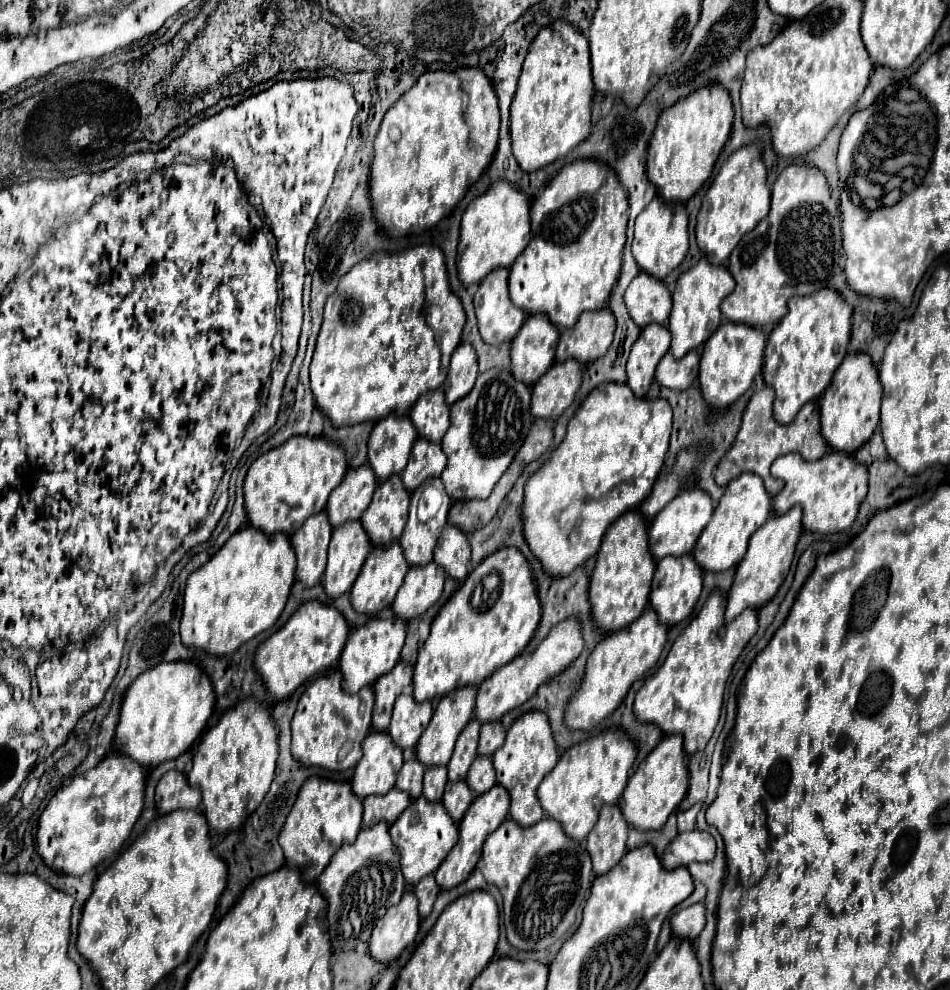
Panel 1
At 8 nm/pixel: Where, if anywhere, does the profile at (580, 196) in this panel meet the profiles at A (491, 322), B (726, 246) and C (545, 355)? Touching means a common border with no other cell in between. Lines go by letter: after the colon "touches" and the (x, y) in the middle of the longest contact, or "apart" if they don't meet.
A: touches (510, 296)
B: apart
C: touches (546, 317)

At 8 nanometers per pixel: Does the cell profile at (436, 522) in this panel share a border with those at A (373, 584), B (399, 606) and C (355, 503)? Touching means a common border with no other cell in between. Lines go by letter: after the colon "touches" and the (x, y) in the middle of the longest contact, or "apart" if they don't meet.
A: touches (403, 553)
B: touches (421, 565)
C: apart

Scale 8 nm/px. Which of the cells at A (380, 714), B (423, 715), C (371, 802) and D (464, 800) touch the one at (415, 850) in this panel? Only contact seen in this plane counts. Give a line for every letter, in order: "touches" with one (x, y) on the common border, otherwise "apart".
A: apart
B: apart
C: touches (401, 813)
D: touches (448, 813)

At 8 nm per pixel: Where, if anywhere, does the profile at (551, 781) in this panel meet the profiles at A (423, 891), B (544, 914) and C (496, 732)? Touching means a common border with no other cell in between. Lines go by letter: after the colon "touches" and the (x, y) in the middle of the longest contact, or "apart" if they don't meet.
A: apart
B: touches (563, 829)
C: apart

